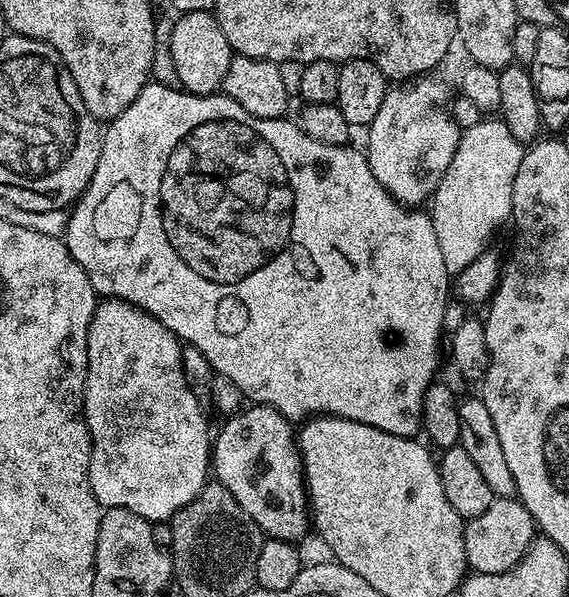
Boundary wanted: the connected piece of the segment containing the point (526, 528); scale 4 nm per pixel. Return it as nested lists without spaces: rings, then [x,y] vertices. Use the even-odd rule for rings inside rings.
[[[494,498],[491,505],[487,505],[484,513],[479,513],[479,517],[468,520],[465,525],[465,562],[478,575],[490,575],[491,573],[503,573],[510,571],[516,563],[529,552],[529,546],[533,544],[535,538],[535,524],[531,513],[521,504],[520,499]]]

